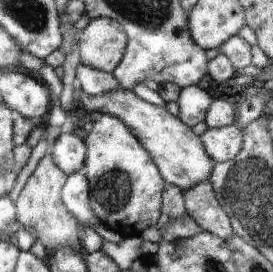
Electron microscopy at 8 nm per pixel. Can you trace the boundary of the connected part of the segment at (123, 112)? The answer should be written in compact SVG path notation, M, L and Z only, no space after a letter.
M122 88L96 96L77 91L76 102L94 117L109 114L122 120L150 152L169 185L177 186L184 192L191 189L191 186L210 180L214 162L207 153L202 138L179 117L172 115L164 105L153 105L138 97L134 91Z

